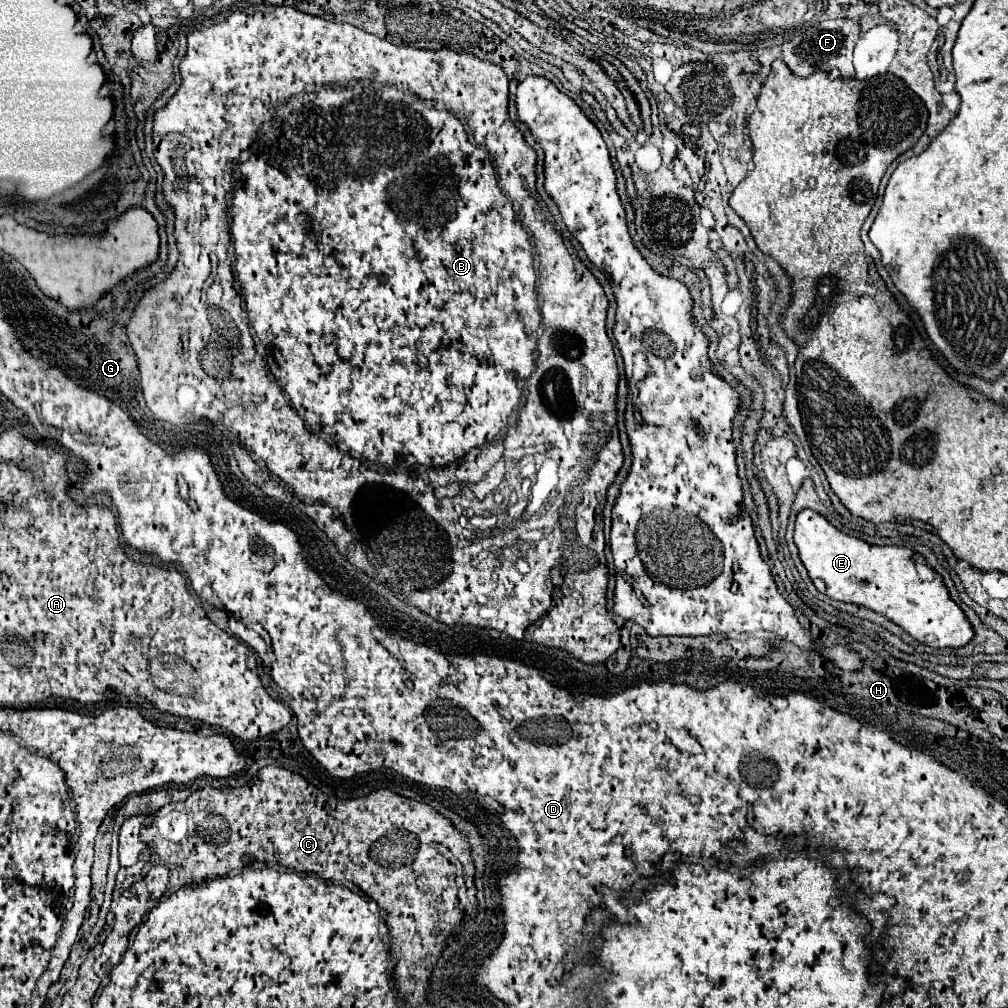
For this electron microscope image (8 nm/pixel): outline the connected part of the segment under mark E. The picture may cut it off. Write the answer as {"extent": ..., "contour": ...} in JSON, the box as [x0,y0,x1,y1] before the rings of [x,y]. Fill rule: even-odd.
{"extent":[793,510,973,648],"contour":[[[801,510],[797,514],[793,538],[815,588],[831,600],[865,606],[883,614],[925,646],[961,648],[973,638],[971,624],[963,610],[949,598],[941,578],[933,578],[931,582],[919,580],[909,548],[869,546],[859,538],[839,532],[815,510]]]}

